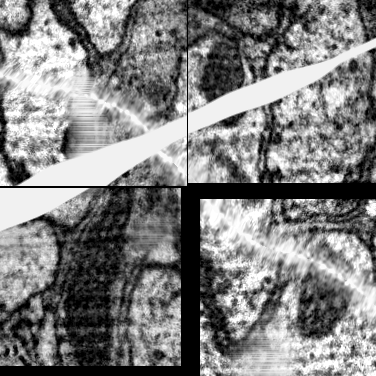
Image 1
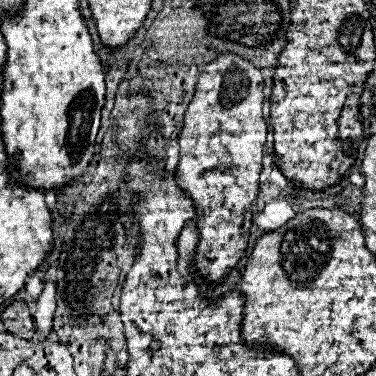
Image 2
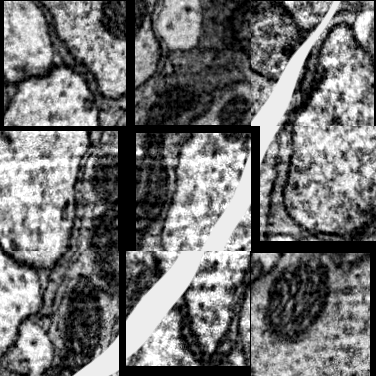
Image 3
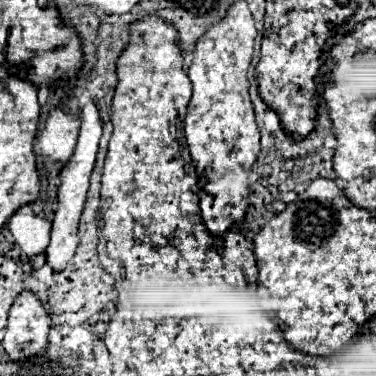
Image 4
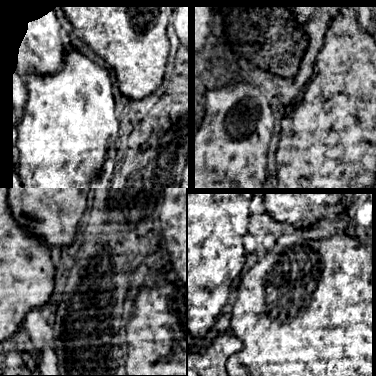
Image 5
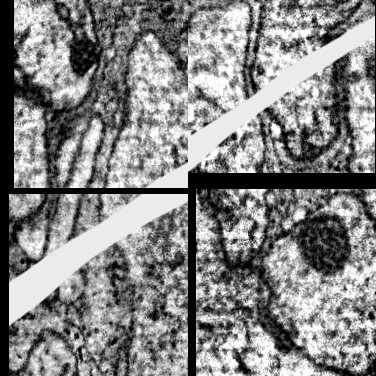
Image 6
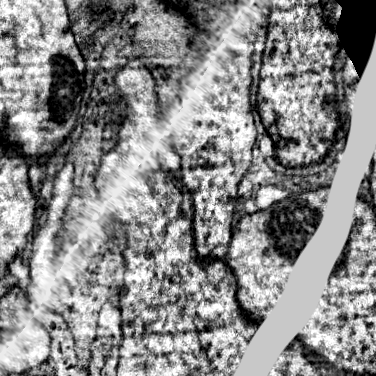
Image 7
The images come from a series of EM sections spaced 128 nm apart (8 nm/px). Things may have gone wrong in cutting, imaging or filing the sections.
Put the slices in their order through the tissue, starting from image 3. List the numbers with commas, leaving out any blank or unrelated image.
3, 5, 1, 2, 7, 6, 4

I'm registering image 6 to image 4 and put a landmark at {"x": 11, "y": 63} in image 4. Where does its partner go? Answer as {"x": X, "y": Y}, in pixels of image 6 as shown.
{"x": 21, "y": 57}

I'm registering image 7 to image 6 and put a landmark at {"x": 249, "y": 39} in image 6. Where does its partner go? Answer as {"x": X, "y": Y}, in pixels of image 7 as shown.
{"x": 250, "y": 54}

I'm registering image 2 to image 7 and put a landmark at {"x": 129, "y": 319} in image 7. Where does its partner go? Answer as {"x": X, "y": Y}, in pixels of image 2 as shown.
{"x": 131, "y": 326}

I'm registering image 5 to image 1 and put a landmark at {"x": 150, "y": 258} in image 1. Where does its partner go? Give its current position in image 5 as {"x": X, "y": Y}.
{"x": 143, "y": 249}

